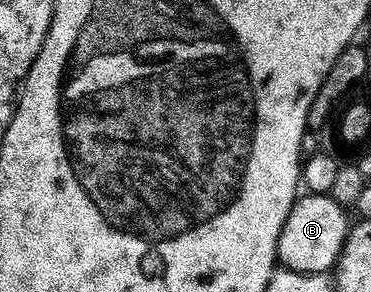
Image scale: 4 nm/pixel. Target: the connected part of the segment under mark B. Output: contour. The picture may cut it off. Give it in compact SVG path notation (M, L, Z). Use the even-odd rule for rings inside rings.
M303 194L296 199L279 235L277 260L284 269L320 274L334 269L339 252L343 249L343 239L349 231L349 219L343 213L342 206L331 198L327 194Z

